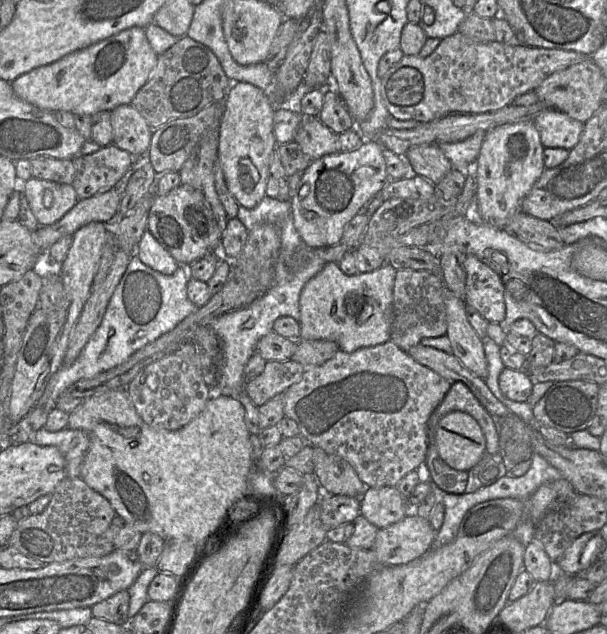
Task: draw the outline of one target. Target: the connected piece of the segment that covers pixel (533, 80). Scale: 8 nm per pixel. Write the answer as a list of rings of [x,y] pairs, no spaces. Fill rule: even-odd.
[[[456,32],[441,40],[428,57],[404,55],[381,78],[381,96],[388,112],[398,120],[430,122],[451,114],[486,113],[511,104],[514,99],[535,90],[552,73],[579,63],[590,56],[576,51],[532,47],[519,42],[476,42]]]

